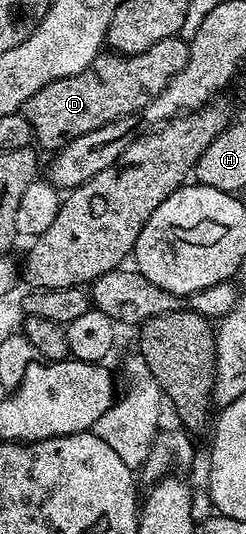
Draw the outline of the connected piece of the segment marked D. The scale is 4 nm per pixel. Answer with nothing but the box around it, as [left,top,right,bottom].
[22,36,188,150]

